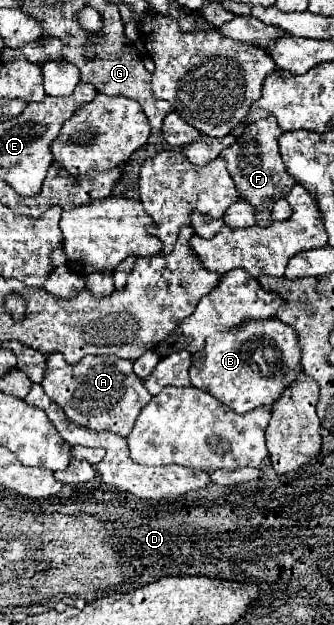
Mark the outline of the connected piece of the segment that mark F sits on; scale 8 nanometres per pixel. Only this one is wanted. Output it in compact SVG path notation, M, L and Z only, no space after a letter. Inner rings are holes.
M268 116L260 122L246 124L242 134L234 140L232 146L222 150L220 158L226 160L228 172L244 200L254 204L258 208L258 226L268 226L270 224L270 210L266 204L270 200L280 200L296 182L286 174L286 168L282 164L282 158L278 154L278 138L284 134L284 130L274 122L274 116Z

